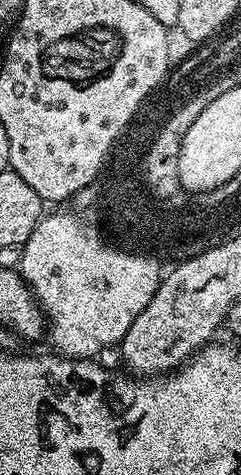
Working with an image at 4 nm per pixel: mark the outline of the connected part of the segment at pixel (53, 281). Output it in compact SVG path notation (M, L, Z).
M57 212L54 216L42 215L35 230L31 230L31 238L27 238L27 242L19 249L19 271L45 314L47 340L57 347L54 349L60 355L75 360L97 358L104 348L112 344L113 347L120 345L127 330L131 330L131 322L139 318L161 285L163 268L156 264L158 261L152 255L140 256L137 252L124 252L124 247L104 238L95 229L88 228L79 217L69 212Z

